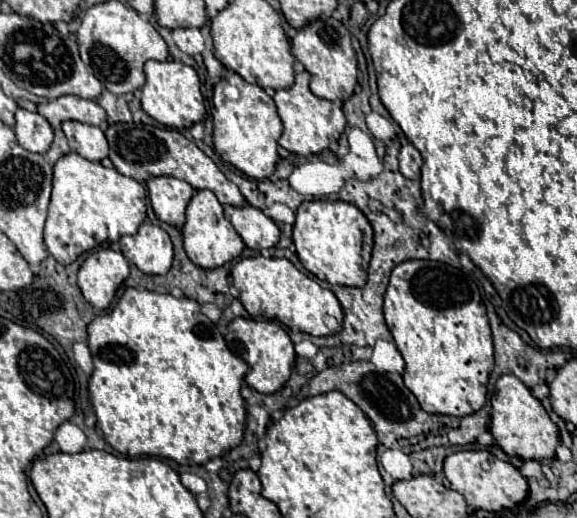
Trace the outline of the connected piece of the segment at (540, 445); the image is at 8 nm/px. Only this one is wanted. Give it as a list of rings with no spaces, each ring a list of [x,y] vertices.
[[[504,374],[496,380],[496,392],[490,398],[492,402],[492,422],[490,422],[490,432],[496,440],[496,444],[508,454],[508,456],[518,456],[522,460],[550,460],[556,454],[556,446],[560,444],[560,436],[558,436],[558,426],[550,420],[548,412],[544,410],[544,406],[530,394],[530,390],[516,378],[510,374]]]

